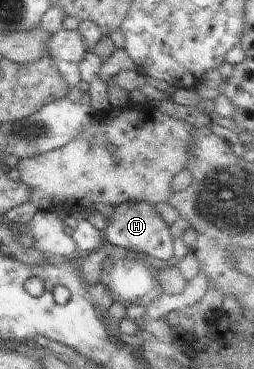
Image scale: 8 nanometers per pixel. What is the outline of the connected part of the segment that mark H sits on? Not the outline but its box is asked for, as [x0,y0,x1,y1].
[103,202,176,263]

